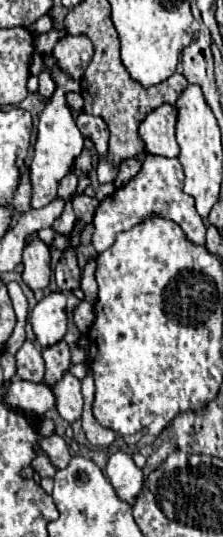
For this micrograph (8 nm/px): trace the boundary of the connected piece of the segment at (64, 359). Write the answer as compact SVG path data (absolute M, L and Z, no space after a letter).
M61 340L51 348L43 350L43 360L45 360L45 378L43 384L53 388L57 380L71 368L71 350L69 346Z

